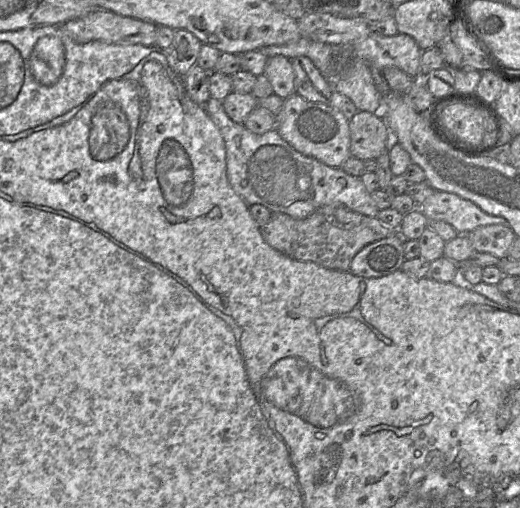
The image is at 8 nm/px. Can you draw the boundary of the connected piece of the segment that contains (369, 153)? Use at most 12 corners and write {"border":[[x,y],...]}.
{"border":[[357,111],[350,154],[377,159],[396,142],[384,119]]}

